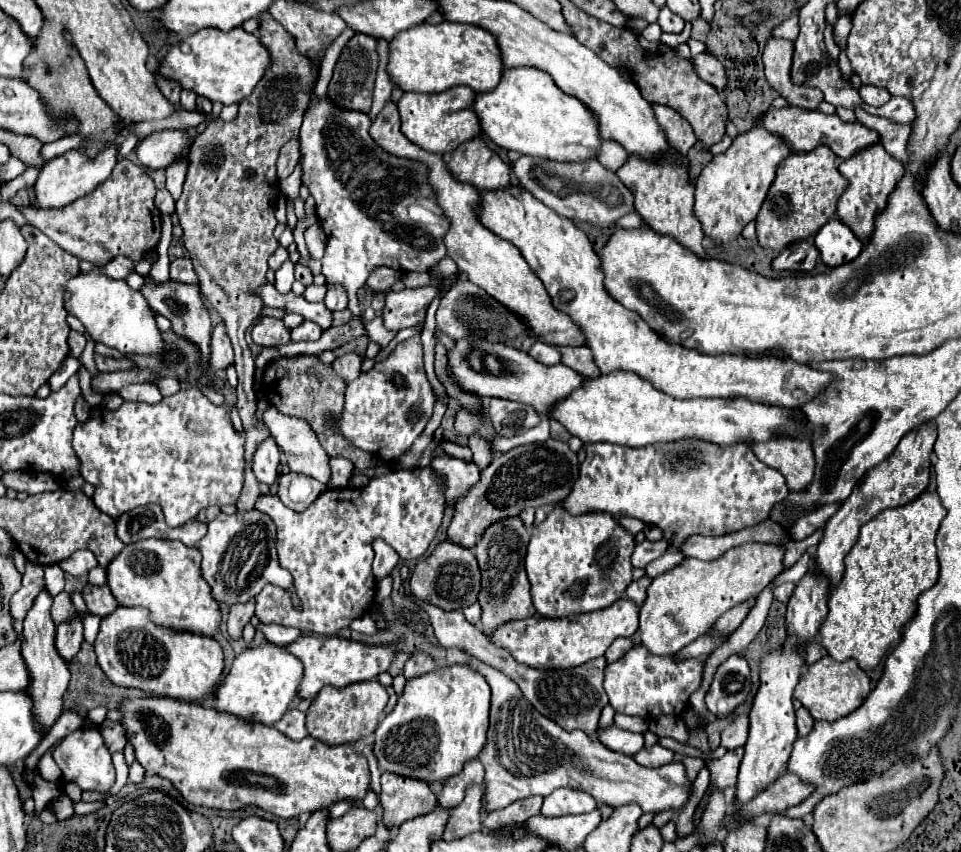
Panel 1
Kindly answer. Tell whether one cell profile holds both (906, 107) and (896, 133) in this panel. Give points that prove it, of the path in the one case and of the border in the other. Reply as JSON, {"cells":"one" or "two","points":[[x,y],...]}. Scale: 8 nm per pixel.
{"cells":"two","points":[[861,108],[870,114],[885,117],[885,119],[890,119],[897,123],[907,124],[913,122]]}

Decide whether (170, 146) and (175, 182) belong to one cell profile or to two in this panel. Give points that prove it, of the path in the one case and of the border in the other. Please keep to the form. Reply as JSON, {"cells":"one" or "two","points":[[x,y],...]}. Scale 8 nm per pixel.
{"cells":"two","points":[[165,170],[167,170],[167,167],[170,167],[171,165],[174,165],[176,162],[178,162],[178,160],[187,159]]}

